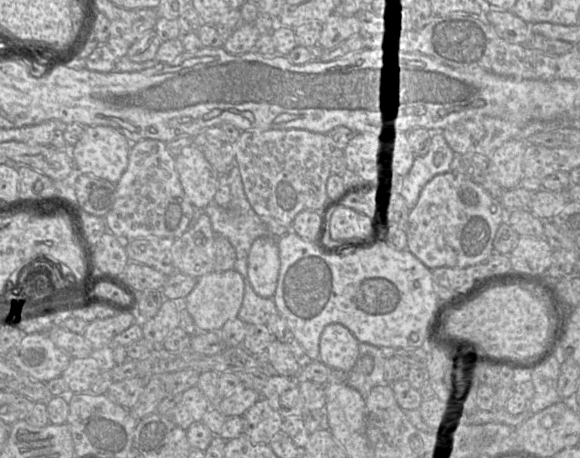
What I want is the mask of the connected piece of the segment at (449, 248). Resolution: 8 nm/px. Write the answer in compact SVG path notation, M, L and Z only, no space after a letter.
M446 172L438 174L426 183L426 185L420 192L416 205L409 212L405 228L405 233L407 236L407 249L430 270L439 267L449 267L449 268L469 267L481 262L486 262L488 258L494 253L493 241L497 230L502 223L503 223L503 206L501 205L499 200L494 199L480 185L456 172Z

